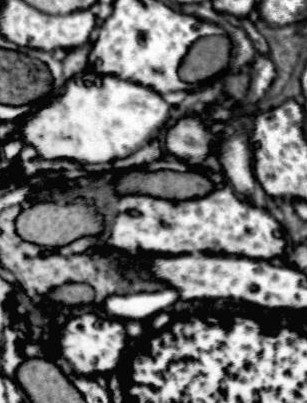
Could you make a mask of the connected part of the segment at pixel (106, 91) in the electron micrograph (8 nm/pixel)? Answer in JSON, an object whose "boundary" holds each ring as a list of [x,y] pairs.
{"boundary":[[[75,76],[67,82],[67,90],[51,104],[43,104],[35,114],[25,116],[17,132],[23,142],[33,146],[45,160],[73,160],[79,164],[101,164],[115,158],[127,158],[165,126],[169,120],[169,104],[151,88],[101,76],[101,84],[91,76]]]}

